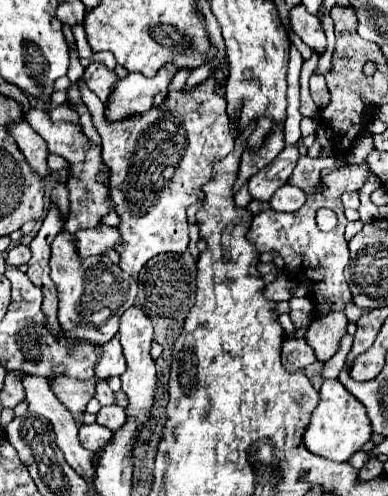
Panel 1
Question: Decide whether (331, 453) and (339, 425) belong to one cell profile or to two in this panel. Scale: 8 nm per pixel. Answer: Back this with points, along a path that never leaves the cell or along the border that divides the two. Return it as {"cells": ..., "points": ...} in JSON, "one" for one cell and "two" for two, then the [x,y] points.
{"cells":"one","points":[[336,439]]}

